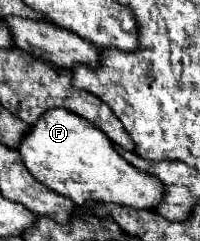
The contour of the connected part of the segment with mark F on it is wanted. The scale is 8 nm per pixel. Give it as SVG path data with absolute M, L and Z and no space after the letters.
M49 109L43 113L19 145L29 173L59 195L69 197L75 205L85 201L117 203L131 209L157 209L163 201L163 183L137 167L131 167L113 147L111 139L89 121L65 109Z

